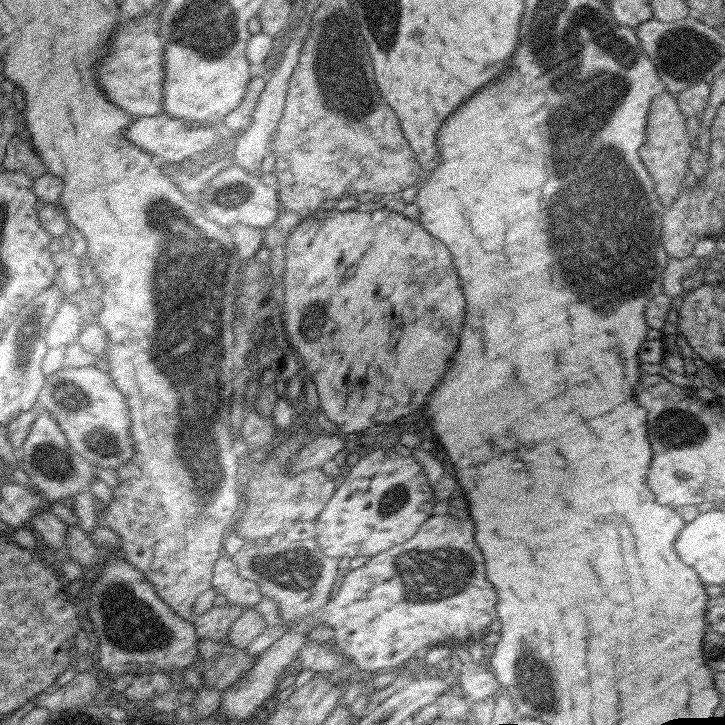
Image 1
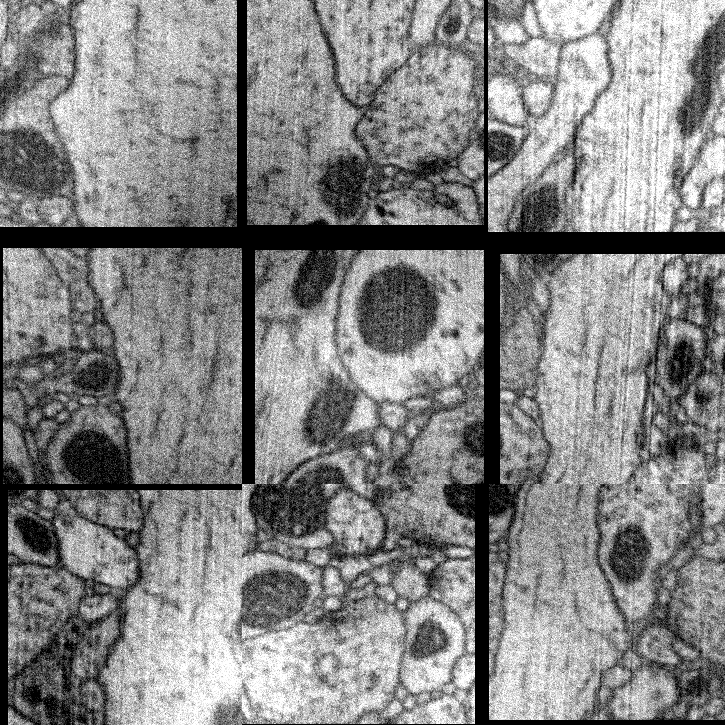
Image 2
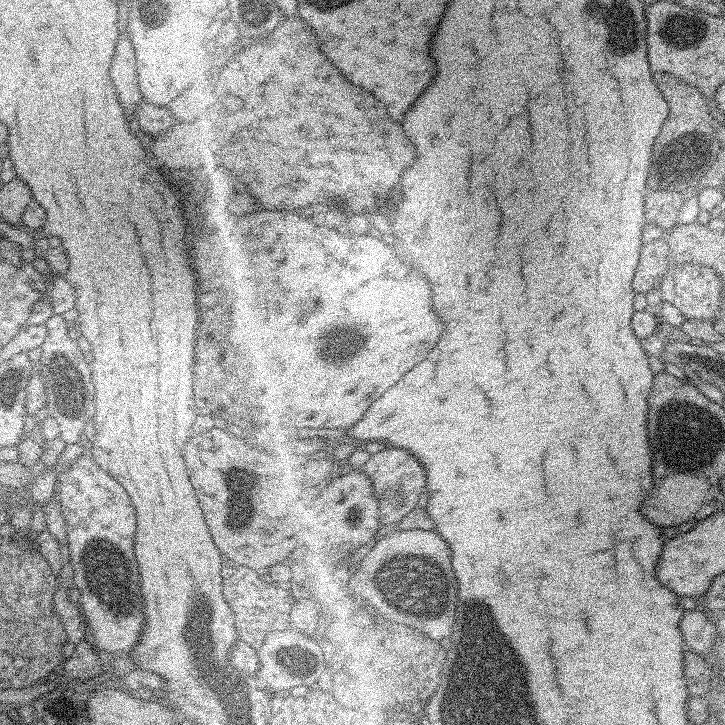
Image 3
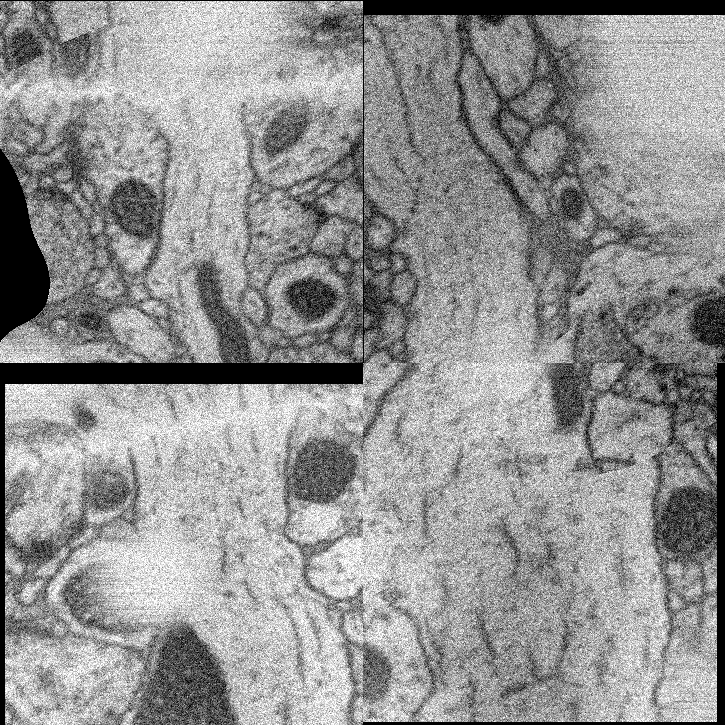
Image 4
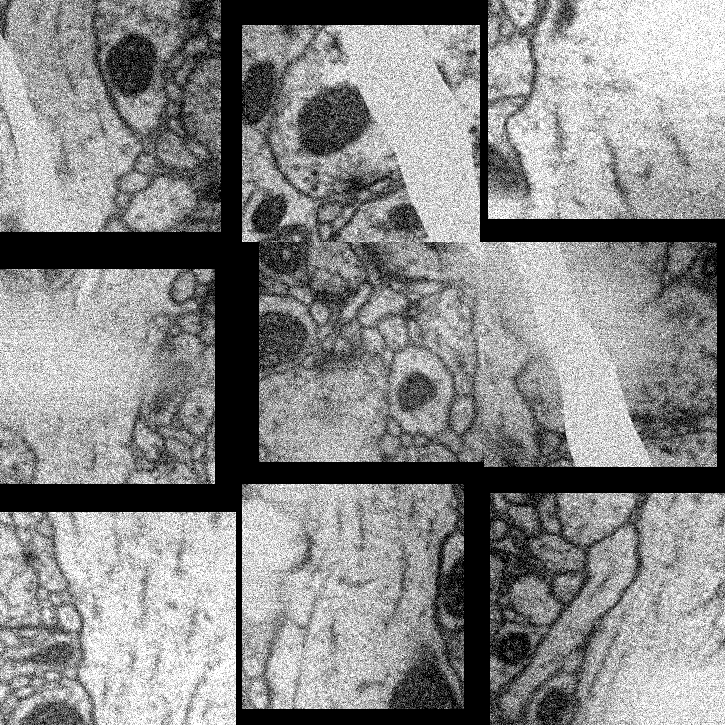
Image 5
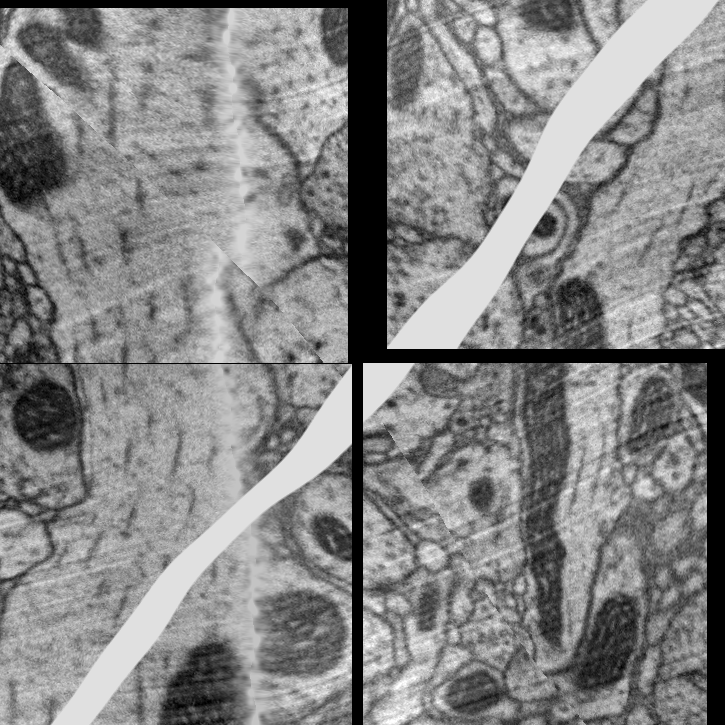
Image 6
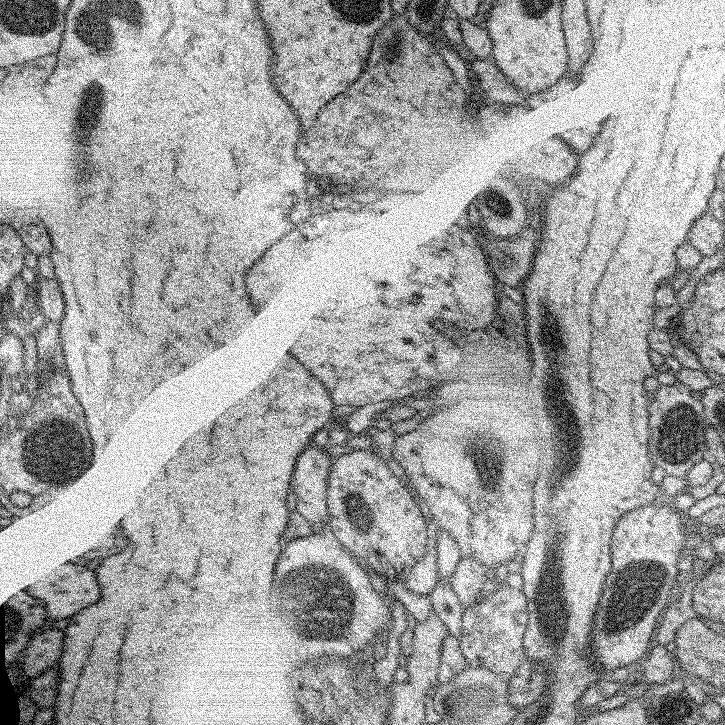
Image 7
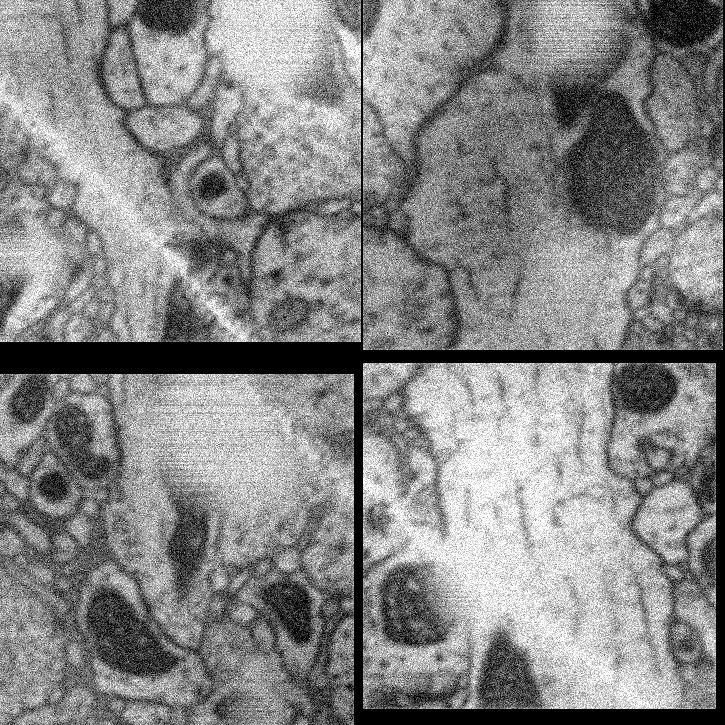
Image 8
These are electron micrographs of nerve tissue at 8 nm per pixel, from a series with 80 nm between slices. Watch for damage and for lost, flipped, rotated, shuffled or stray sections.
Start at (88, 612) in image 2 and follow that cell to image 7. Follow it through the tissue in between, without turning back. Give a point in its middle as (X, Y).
(45, 649)

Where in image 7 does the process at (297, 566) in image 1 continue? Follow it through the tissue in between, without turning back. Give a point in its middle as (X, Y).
(407, 703)

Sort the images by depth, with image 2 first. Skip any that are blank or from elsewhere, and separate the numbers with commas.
2, 5, 4, 3, 7, 6, 8, 1

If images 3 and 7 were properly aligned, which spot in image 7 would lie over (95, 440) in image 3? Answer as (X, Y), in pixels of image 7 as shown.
(656, 474)

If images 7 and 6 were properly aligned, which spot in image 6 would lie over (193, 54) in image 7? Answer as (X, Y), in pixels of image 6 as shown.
(165, 60)

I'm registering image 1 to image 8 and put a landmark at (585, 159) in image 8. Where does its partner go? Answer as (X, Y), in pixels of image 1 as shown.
(582, 204)

